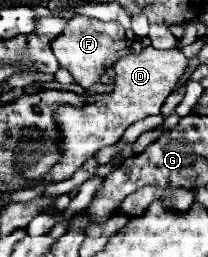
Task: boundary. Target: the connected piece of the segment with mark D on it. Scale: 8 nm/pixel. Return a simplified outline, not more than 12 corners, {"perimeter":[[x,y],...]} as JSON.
{"perimeter":[[152,45],[114,63],[112,93],[56,111],[62,159],[72,177],[126,127],[158,115],[188,67]]}

